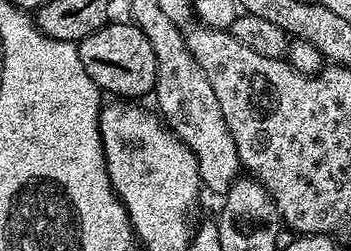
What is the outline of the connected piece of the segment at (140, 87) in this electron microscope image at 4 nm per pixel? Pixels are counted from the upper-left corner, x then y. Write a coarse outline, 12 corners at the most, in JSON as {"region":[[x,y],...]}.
{"region":[[133,23],[77,42],[98,88],[122,99],[153,94],[156,51]]}

